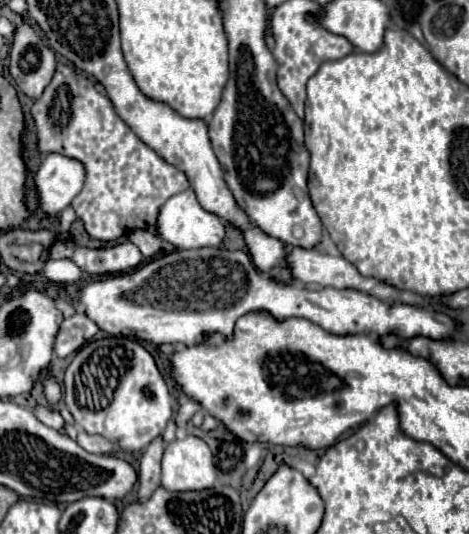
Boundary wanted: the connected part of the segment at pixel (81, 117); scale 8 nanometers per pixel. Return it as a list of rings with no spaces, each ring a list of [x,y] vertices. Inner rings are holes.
[[[58,63],[56,73],[48,87],[44,89],[42,97],[32,107],[32,117],[36,121],[38,131],[38,147],[42,153],[58,151],[62,155],[80,159],[86,167],[86,183],[80,195],[72,201],[72,207],[76,215],[84,221],[86,231],[100,241],[116,241],[118,237],[134,231],[134,229],[148,229],[154,231],[154,223],[158,217],[158,207],[162,203],[190,187],[184,173],[168,165],[164,159],[160,159],[146,143],[142,143],[130,127],[116,115],[110,99],[102,95],[98,89],[94,89],[94,81],[74,71],[74,67],[68,67],[64,63]]]

